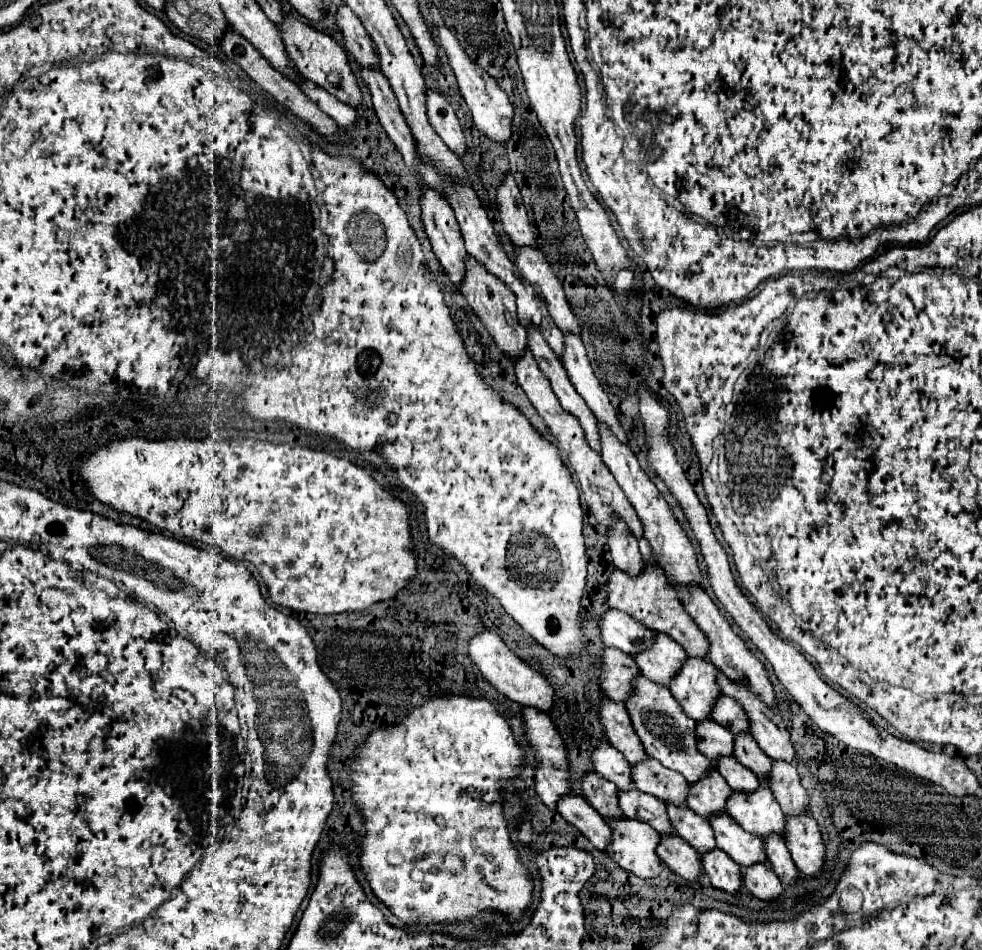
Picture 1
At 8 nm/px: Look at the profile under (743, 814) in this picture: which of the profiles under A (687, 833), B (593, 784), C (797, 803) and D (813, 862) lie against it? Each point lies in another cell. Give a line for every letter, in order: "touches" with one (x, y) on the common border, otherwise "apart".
A: apart
B: apart
C: touches (776, 800)
D: touches (785, 826)

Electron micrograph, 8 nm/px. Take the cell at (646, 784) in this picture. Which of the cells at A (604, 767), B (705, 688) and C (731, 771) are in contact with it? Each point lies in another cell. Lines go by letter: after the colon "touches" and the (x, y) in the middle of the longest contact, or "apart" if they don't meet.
A: touches (633, 776)
B: apart
C: apart

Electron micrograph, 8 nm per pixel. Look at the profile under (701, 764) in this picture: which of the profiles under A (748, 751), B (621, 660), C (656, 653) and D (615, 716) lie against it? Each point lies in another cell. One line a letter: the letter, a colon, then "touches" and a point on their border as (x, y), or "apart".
A: apart
B: touches (633, 687)
C: touches (653, 681)
D: touches (634, 729)

